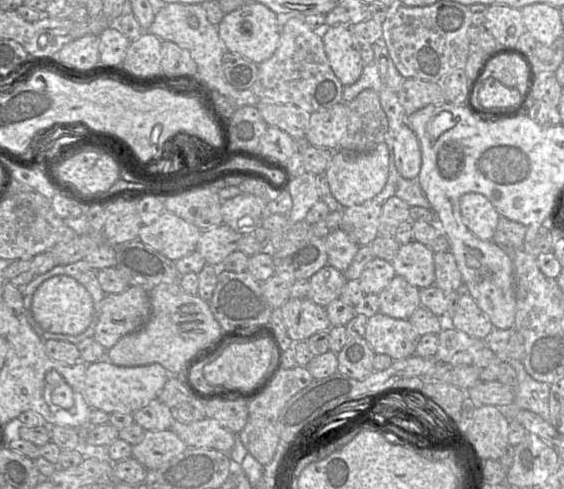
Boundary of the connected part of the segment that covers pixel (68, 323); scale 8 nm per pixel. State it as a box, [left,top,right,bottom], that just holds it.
[31,275,94,334]

